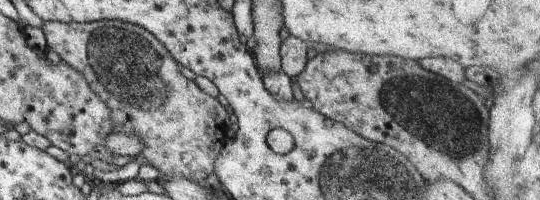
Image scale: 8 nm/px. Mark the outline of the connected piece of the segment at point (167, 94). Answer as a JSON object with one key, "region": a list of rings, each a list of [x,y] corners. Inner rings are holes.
{"region":[[[47,20],[42,28],[47,51],[57,53],[61,61],[75,68],[89,88],[107,104],[115,132],[139,138],[145,146],[135,159],[146,158],[151,166],[165,176],[185,177],[193,182],[203,181],[214,172],[215,159],[225,143],[228,126],[227,110],[217,98],[209,96],[195,81],[187,79],[167,48],[145,28],[123,20],[101,20],[89,23],[62,23]]]}

